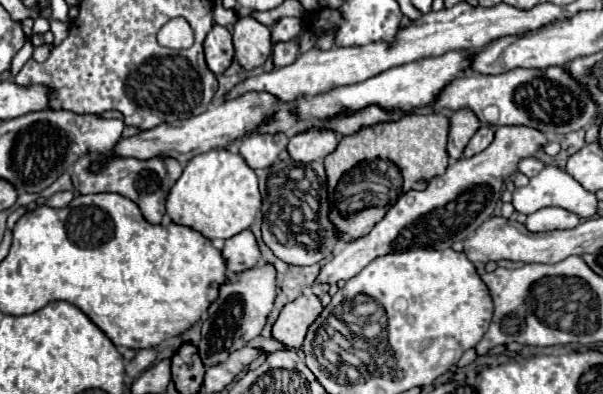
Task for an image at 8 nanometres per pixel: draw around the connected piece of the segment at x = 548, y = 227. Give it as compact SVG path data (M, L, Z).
M547 207L529 215L525 221L525 227L529 231L555 231L555 229L573 229L579 223L581 219L571 211L565 211L559 207Z

